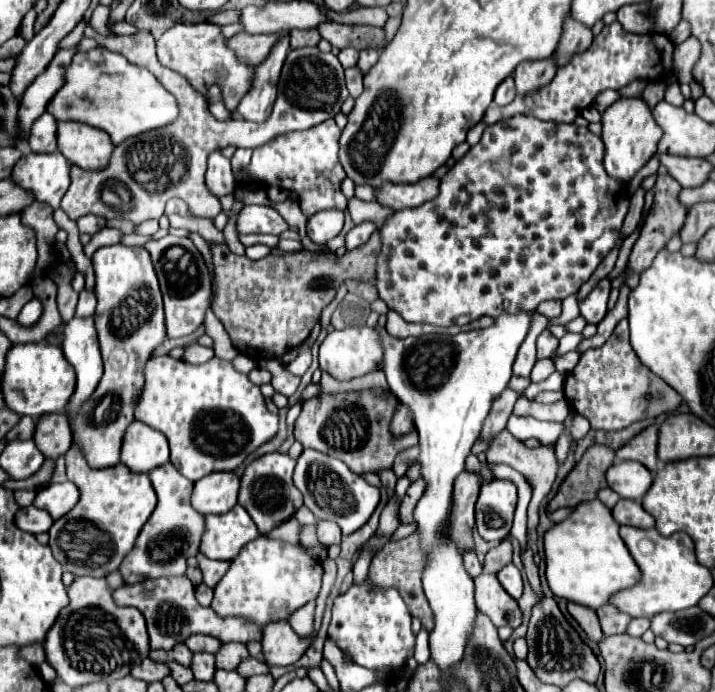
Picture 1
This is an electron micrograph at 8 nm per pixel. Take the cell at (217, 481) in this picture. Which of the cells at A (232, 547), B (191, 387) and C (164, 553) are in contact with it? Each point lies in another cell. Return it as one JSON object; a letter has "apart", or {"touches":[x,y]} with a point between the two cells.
{"A":{"touches":[220,513]},"B":{"touches":[213,472]},"C":{"touches":[191,503]}}

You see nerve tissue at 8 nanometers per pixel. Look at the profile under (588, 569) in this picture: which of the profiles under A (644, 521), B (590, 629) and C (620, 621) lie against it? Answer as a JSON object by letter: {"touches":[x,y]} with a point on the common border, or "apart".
{"A":{"touches":[614,518]},"B":{"touches":[582,604]},"C":{"touches":[603,605]}}

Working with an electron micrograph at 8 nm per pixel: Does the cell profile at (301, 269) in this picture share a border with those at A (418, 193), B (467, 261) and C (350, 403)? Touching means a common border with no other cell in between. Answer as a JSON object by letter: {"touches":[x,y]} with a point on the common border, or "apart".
{"A":"apart","B":{"touches":[377,254]},"C":"apart"}

